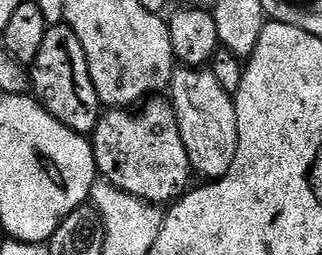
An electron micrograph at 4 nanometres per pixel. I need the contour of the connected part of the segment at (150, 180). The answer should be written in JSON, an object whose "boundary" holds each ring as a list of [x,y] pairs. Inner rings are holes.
{"boundary":[[[149,99],[139,110],[114,108],[105,111],[90,139],[97,173],[118,190],[147,204],[171,206],[193,183],[190,154],[186,154],[171,99]]]}

